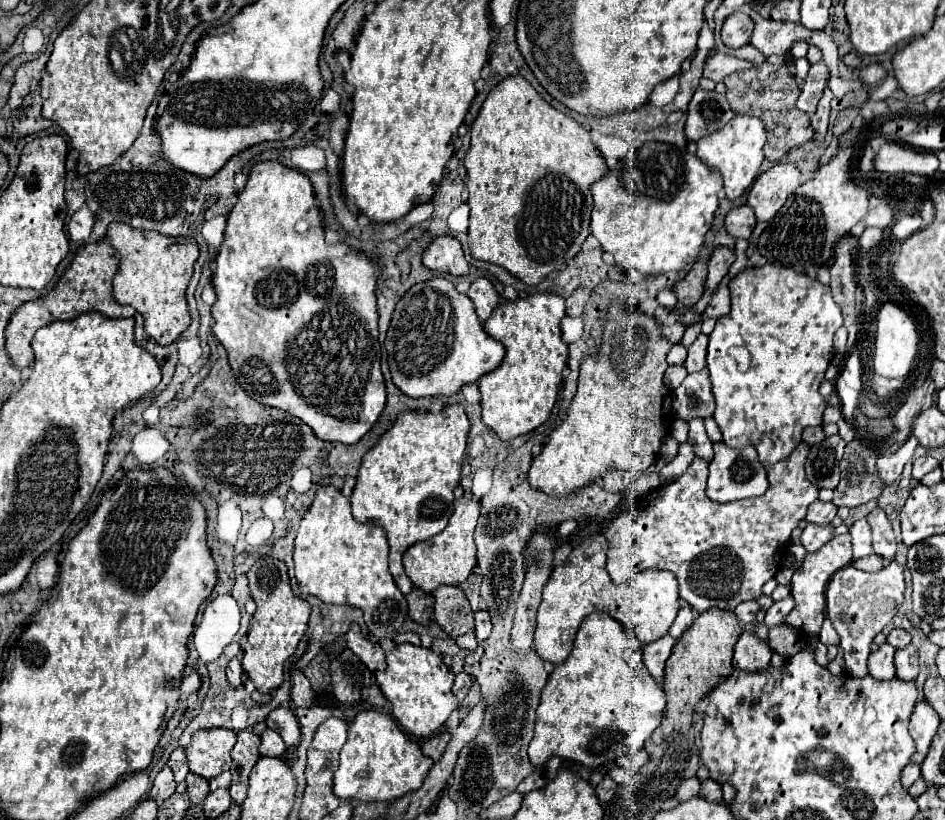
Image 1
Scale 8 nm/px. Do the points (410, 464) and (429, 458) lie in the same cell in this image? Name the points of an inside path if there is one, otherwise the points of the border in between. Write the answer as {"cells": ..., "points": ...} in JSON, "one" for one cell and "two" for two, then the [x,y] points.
{"cells":"one","points":[[419,456]]}

